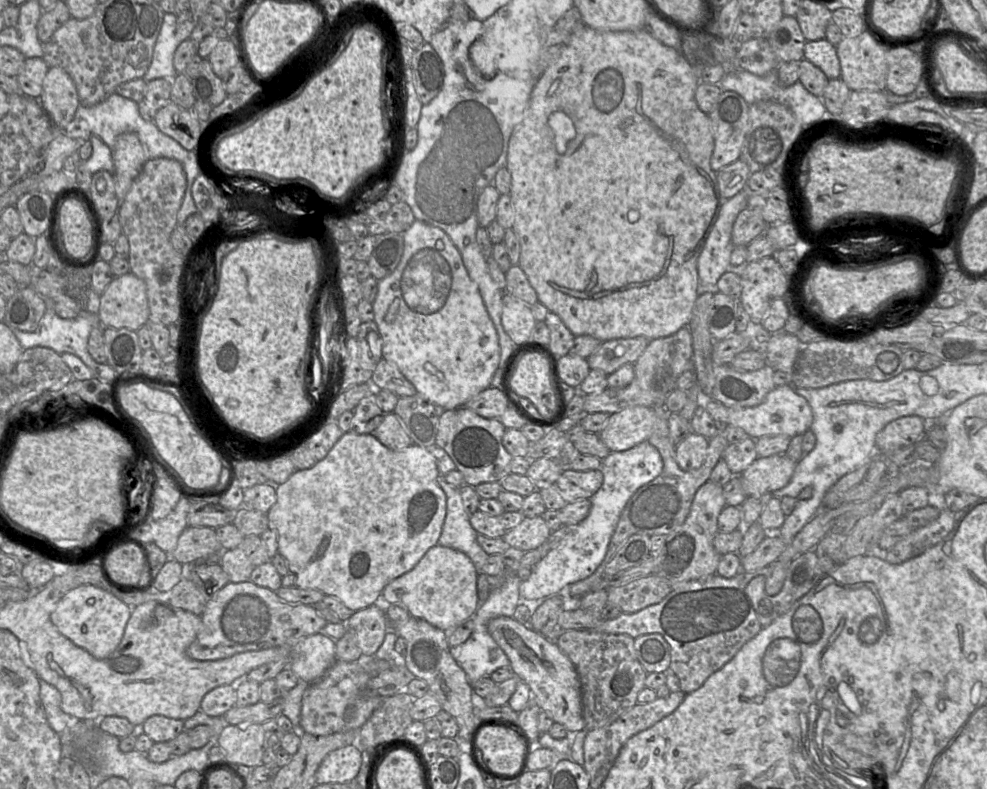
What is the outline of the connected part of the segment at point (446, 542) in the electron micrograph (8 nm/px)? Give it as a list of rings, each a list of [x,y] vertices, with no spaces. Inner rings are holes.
[[[438,476],[438,484],[447,498],[446,516],[438,544],[466,554],[478,573],[482,573],[489,555],[477,542],[478,533],[470,524],[470,515],[464,508],[459,487],[451,485]]]

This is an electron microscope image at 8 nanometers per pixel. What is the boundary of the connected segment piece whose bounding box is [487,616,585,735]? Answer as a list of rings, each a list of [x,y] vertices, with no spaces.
[[[513,617],[493,618],[488,622],[487,628],[509,658],[514,675],[530,687],[532,699],[539,708],[547,712],[554,722],[562,724],[570,735],[584,730],[581,681],[575,665],[558,645]]]

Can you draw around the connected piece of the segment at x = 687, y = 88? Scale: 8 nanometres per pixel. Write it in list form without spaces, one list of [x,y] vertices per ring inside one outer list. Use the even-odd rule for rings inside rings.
[[[584,26],[575,32],[561,52],[559,58],[553,62],[537,79],[533,88],[530,106],[525,119],[515,127],[508,149],[506,166],[511,172],[510,197],[514,208],[514,224],[512,229],[516,232],[521,246],[520,263],[518,264],[526,274],[531,286],[535,289],[538,301],[544,304],[550,312],[557,314],[566,327],[576,336],[589,335],[601,342],[643,336],[649,340],[664,338],[677,333],[681,328],[689,325],[692,312],[698,296],[710,289],[702,289],[698,275],[698,257],[713,225],[715,224],[723,206],[718,183],[717,172],[711,168],[711,157],[714,151],[714,137],[710,118],[702,112],[695,100],[695,92],[699,85],[699,73],[689,64],[681,51],[666,46],[653,38],[646,30],[637,31],[601,31]]]

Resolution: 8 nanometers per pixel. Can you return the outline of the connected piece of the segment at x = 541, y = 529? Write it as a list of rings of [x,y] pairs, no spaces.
[[[542,516],[524,517],[520,524],[506,531],[503,540],[510,547],[526,552],[542,545],[551,533]]]

